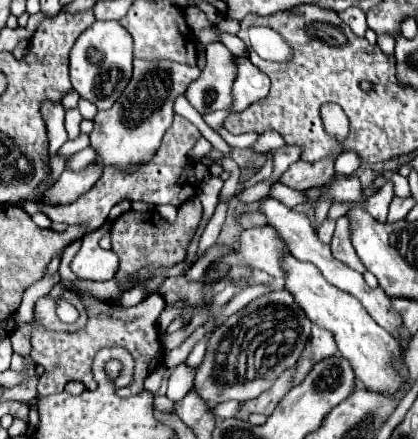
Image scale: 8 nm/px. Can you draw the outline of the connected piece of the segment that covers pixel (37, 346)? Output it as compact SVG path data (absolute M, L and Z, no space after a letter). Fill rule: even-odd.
M80 293L80 297L86 303L88 309L88 323L84 329L76 331L76 333L56 333L56 331L48 331L44 327L36 327L32 333L32 351L28 355L28 359L36 365L42 365L46 371L40 377L38 383L38 395L52 395L52 393L60 393L64 389L64 385L72 379L78 379L86 385L86 389L96 389L96 381L90 373L94 357L100 349L104 347L124 347L128 349L128 353L134 357L134 381L126 387L126 393L130 391L140 393L144 389L144 379L156 369L156 365L160 365L162 359L162 347L160 347L160 339L158 339L158 315L162 313L162 309L166 307L166 301L160 297L160 293L154 293L150 297L146 297L142 303L138 303L136 307L120 307L114 303L104 303L88 293Z

